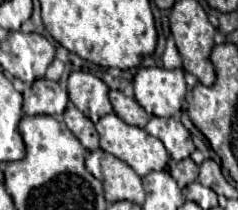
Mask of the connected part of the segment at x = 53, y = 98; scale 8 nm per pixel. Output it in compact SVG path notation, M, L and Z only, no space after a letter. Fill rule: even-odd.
M39 78L27 92L23 92L23 110L29 116L47 114L53 118L61 118L67 102L67 92L57 82L45 78Z

